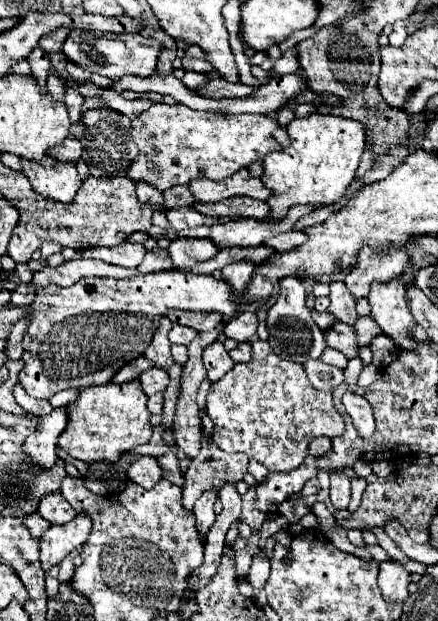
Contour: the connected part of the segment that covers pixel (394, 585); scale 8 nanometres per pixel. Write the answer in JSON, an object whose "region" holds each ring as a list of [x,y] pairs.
{"region":[[[395,560],[383,562],[379,566],[379,588],[387,602],[405,602],[409,596],[407,592],[409,582],[411,582],[409,572]]]}

